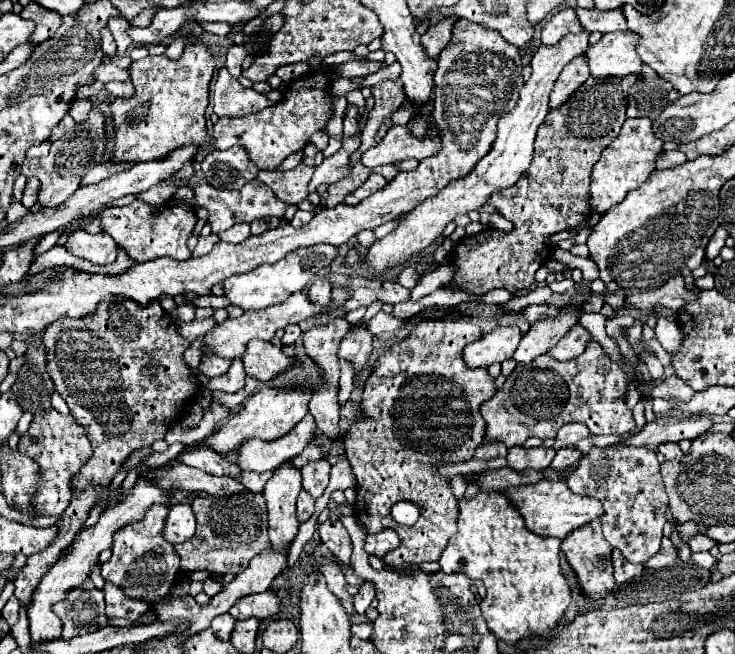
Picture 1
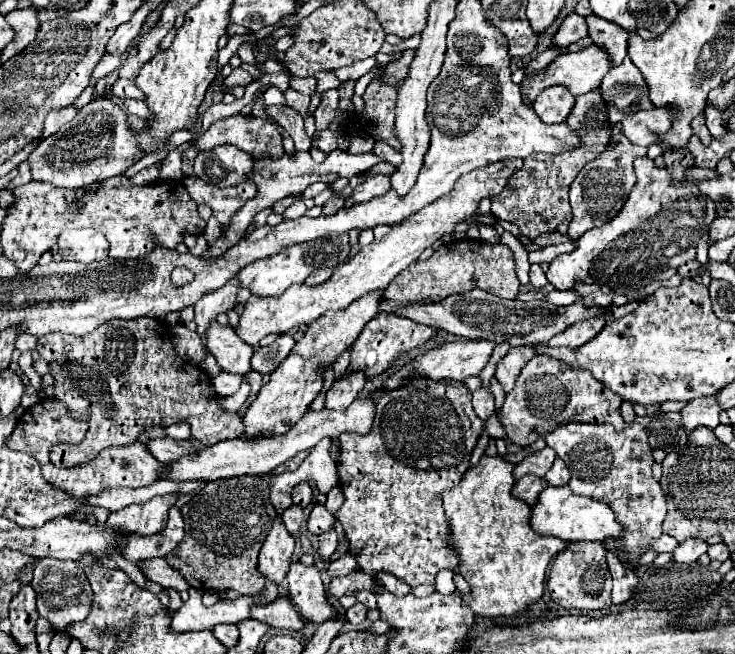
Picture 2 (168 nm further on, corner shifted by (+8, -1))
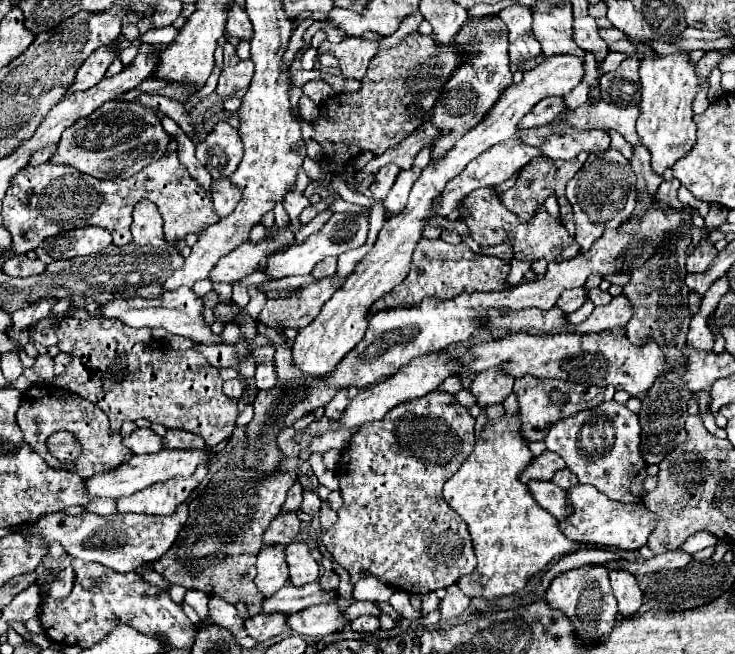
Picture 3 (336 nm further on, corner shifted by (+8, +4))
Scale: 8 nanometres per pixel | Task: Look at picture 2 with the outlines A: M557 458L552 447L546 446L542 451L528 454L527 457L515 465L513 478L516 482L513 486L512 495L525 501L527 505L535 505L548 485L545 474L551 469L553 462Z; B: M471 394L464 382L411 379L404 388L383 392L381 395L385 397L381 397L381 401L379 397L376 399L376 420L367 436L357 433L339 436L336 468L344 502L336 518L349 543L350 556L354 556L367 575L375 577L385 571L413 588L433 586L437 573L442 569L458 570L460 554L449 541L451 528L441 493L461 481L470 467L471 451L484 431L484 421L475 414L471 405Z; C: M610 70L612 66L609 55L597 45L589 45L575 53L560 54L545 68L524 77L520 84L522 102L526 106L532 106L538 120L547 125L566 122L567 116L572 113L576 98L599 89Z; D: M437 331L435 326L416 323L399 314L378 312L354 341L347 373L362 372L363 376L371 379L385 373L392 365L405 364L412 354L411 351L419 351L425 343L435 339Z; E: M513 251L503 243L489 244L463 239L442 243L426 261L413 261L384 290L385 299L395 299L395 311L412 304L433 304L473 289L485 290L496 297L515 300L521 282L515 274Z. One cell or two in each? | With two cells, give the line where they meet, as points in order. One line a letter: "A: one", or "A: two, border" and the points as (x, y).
A: two, border (543, 478), (528, 473), (516, 480)
B: one
C: two, border (576, 97), (566, 87), (554, 85), (545, 88), (534, 99), (531, 103), (532, 105)
D: one
E: one

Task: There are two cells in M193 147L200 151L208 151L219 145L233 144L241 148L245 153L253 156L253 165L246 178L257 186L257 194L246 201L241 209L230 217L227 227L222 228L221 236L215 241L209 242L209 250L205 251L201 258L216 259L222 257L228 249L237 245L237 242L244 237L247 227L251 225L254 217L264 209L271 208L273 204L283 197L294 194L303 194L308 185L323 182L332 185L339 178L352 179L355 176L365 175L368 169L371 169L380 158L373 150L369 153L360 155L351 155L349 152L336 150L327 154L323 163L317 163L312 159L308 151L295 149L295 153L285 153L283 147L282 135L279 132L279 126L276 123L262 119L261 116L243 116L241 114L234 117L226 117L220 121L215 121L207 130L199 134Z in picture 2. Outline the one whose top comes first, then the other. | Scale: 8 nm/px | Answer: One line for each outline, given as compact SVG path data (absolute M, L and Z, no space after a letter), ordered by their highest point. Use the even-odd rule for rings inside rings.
M261 116L226 117L215 121L207 130L199 134L193 147L208 151L219 145L233 144L249 155L267 155L278 158L283 154L283 139L276 123Z
M295 149L295 153L285 153L279 155L278 158L271 158L267 155L253 156L253 165L250 173L246 174L246 178L257 186L257 194L253 198L246 201L241 209L230 217L227 227L222 228L221 236L215 241L209 242L209 250L205 251L201 258L216 259L222 257L228 249L237 245L237 242L244 237L247 227L251 225L254 217L264 209L271 208L273 204L283 197L292 196L294 194L303 194L308 185L323 182L332 185L339 178L352 179L355 176L365 175L368 169L371 169L375 163L380 160L373 150L369 153L360 155L351 155L349 152L336 150L327 154L327 158L323 163L317 163L312 159L308 151Z

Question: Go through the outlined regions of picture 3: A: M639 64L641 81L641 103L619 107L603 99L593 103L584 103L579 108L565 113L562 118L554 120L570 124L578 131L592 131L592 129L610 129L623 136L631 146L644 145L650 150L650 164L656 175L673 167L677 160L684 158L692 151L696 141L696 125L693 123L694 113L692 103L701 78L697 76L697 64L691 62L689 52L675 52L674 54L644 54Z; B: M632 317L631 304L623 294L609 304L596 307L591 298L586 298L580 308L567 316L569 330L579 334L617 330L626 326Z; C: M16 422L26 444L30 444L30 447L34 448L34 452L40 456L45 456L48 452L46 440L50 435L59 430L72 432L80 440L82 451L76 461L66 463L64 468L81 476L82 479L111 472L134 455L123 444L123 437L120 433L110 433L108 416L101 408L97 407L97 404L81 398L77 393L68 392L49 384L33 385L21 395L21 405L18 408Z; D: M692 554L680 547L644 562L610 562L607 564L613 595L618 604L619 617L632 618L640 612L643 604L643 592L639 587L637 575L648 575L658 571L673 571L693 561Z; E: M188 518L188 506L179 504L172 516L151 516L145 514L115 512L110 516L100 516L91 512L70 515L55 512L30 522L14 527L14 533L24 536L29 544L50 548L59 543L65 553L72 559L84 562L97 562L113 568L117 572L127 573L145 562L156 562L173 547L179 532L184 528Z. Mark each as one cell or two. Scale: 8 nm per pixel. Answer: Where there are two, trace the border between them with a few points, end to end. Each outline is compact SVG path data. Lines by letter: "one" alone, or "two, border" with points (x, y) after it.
A: two, border (638, 105), (639, 114), (635, 123), (635, 131), (642, 144)
B: two, border (596, 307), (582, 321), (569, 326)
C: one
D: two, border (608, 569), (625, 569), (635, 577)
E: one

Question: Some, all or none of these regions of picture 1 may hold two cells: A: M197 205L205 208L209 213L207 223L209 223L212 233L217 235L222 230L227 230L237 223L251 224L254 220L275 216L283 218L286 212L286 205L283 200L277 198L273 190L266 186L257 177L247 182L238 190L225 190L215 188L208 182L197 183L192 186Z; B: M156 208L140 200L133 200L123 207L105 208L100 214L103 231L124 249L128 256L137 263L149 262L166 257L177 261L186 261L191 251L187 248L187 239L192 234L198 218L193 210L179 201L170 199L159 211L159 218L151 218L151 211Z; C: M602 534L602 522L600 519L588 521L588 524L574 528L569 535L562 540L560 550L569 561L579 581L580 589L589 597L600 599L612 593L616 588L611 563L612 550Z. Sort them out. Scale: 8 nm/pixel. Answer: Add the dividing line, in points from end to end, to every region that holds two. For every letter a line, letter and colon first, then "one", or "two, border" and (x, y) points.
A: one
B: one
C: one

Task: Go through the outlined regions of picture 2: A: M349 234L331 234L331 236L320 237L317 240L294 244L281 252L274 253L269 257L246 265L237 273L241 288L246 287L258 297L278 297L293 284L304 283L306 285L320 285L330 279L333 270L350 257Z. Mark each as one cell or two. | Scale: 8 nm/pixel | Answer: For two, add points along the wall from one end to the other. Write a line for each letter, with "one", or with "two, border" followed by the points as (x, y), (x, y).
A: two, border (332, 270), (327, 267), (317, 268), (305, 281)

